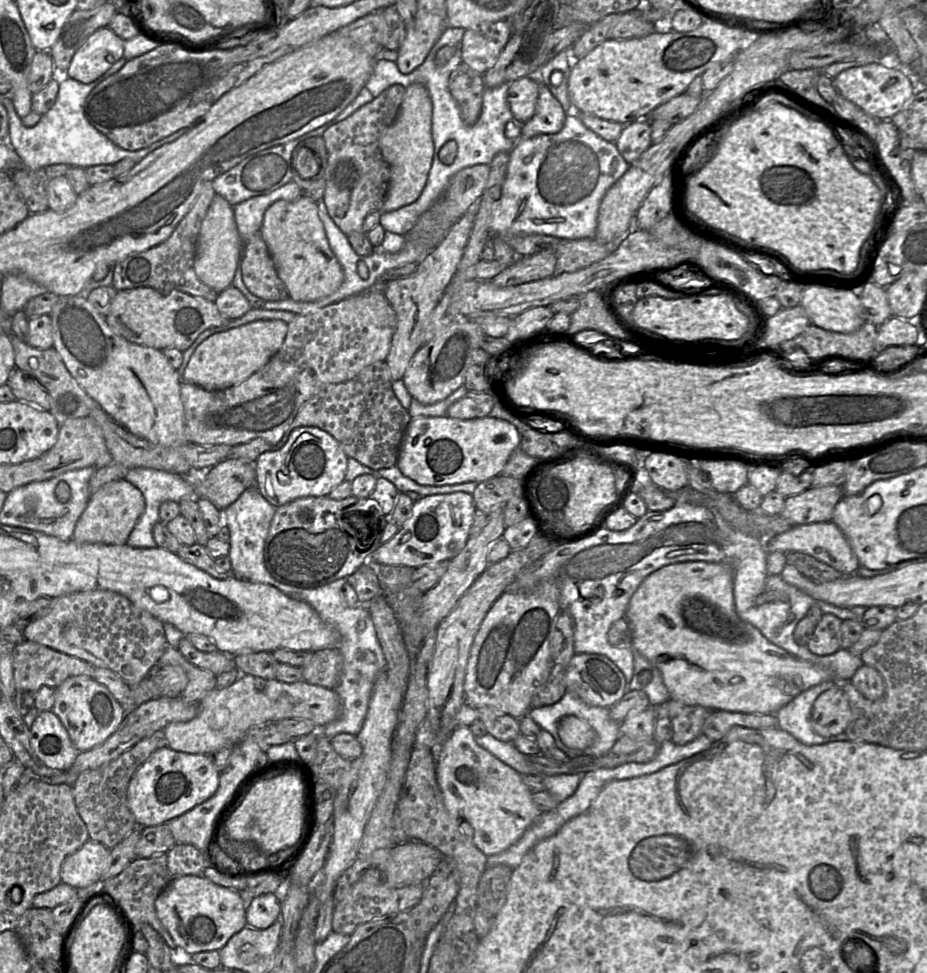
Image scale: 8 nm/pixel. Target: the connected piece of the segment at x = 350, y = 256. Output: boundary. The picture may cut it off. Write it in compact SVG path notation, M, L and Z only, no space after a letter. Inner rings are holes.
M323 198L321 199L321 202L323 208L318 209L319 217L323 223L328 243L342 266L344 279L347 278L349 282L354 280L354 274L355 272L358 272L357 265L361 263L362 256L359 256L353 250L348 240L348 236L345 235L332 220ZM353 265L355 265L355 271L352 271Z

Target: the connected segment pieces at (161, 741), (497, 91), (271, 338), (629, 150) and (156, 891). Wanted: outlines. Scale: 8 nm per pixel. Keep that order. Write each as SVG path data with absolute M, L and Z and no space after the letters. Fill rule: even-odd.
M158 730L120 754L117 758L92 770L87 770L72 784L77 812L84 821L89 839L112 849L135 827L135 817L127 805L128 784L136 770L157 749L167 747L163 730Z
M447 26L443 34L430 50L424 62L409 74L403 74L396 62L376 58L370 78L365 84L374 97L379 96L393 84L400 84L407 88L414 83L426 87L432 102L432 139L434 155L426 185L418 199L408 205L392 211L383 211L379 223L386 232L406 235L415 225L418 218L430 208L446 191L452 177L460 170L477 164L490 164L499 152L510 152L522 139L521 127L523 123L517 121L507 101L510 83L503 83L497 87L486 88L483 94L481 114L473 125L463 122L458 104L449 90L449 77L462 63L461 41L465 29ZM446 46L456 46L453 57L444 65L435 63L436 54Z
M259 320L216 333L202 342L192 354L183 382L207 391L220 391L237 385L262 369L281 348L288 324L281 320Z
M636 120L625 125L615 144L624 160L631 164L652 144L649 120Z
M163 853L149 858L134 858L121 873L105 880L101 890L108 892L117 901L135 927L143 923L149 924L163 937L168 947L175 949L170 934L160 922L155 910L157 897L171 880L166 853Z

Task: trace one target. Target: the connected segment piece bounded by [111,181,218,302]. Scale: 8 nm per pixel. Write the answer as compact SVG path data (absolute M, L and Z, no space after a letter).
M205 182L189 211L165 241L148 250L132 253L124 260L111 265L113 269L112 287L117 291L139 287L151 287L162 292L175 289L215 302L218 293L204 284L194 270L198 234L215 194L212 182Z

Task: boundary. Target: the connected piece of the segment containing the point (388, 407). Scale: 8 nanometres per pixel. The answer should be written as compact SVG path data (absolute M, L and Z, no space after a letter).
M375 362L354 379L320 389L298 411L283 436L300 427L317 427L334 437L348 458L378 471L396 465L400 444L411 421L392 390L388 367Z

